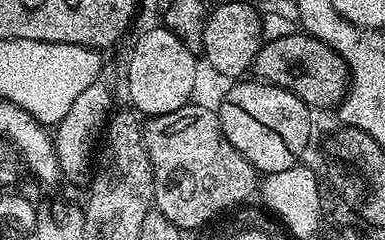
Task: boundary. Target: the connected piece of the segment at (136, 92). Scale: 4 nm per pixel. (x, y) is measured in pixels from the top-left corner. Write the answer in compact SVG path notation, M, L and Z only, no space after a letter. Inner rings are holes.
M162 25L144 30L140 35L131 51L131 60L127 63L127 95L131 98L130 106L143 117L173 113L173 109L187 106L192 102L194 95L191 94L195 91L196 52L185 49L185 45L181 45L181 41L177 41L177 37L173 37L173 33Z

